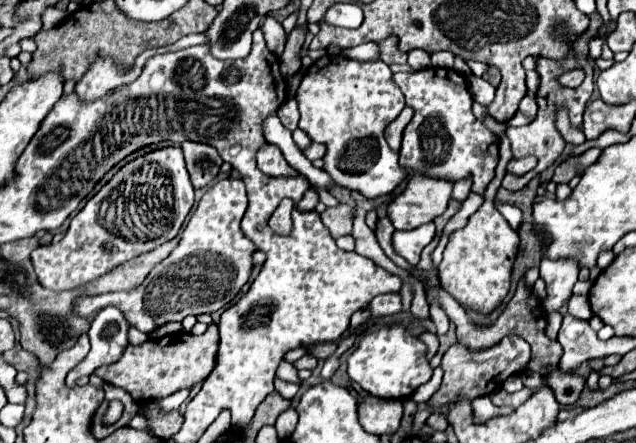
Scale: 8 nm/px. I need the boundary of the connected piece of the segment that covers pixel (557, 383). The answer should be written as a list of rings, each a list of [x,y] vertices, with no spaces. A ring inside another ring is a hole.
[[[558,368],[544,374],[544,378],[546,378],[546,384],[554,390],[556,402],[562,406],[572,406],[578,400],[580,392],[584,390],[584,384],[586,384],[584,376],[562,374]]]

